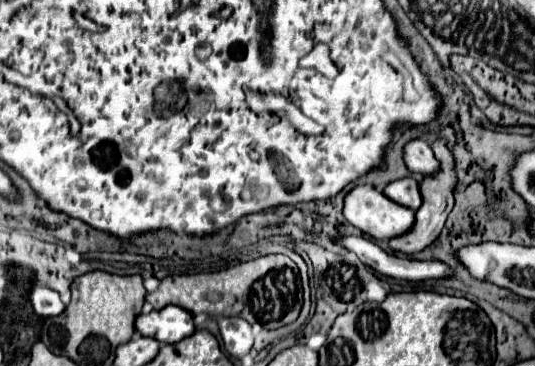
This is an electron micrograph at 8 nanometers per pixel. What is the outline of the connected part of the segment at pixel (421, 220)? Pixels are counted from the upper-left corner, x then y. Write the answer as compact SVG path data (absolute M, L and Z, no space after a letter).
M445 139L433 141L433 143L431 143L431 149L433 149L433 155L437 157L437 161L441 163L441 167L439 167L437 173L423 177L423 181L421 181L423 205L415 211L415 223L413 223L413 227L411 227L405 235L399 235L399 237L395 237L395 239L389 241L389 245L391 245L395 251L415 253L415 251L421 251L421 249L425 249L427 245L431 245L431 243L439 237L439 233L441 233L441 229L443 229L443 225L445 225L447 215L451 213L451 209L453 209L453 205L455 205L453 189L455 189L455 185L457 185L457 171L455 171L453 153L449 151Z

